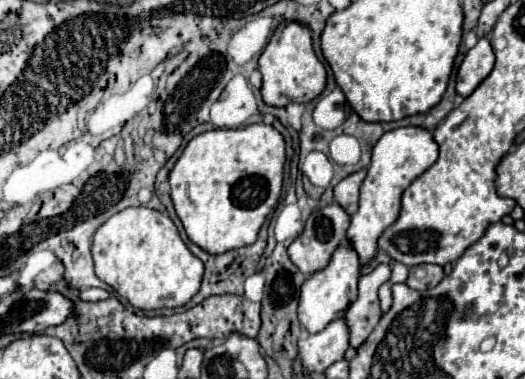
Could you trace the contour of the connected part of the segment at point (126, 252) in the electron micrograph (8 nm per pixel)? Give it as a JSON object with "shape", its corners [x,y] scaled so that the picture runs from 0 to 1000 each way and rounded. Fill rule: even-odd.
{"shape":[[[244,546],[213,567],[175,636],[183,726],[263,815],[354,805],[381,763],[389,699],[350,646],[320,567],[282,546]]]}

